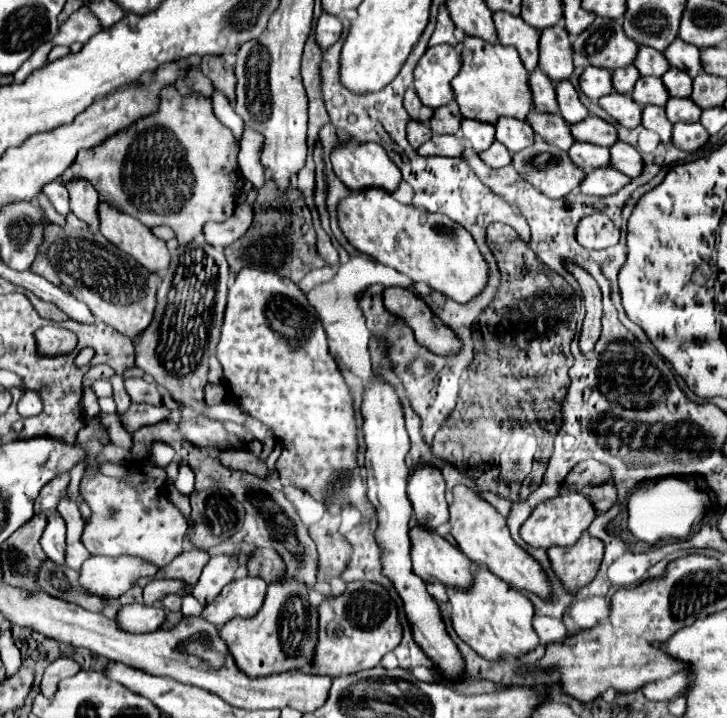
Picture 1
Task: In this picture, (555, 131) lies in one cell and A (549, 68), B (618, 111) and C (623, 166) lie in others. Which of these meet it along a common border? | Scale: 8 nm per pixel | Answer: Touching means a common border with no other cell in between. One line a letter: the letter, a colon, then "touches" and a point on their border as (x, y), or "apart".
A: apart
B: apart
C: apart

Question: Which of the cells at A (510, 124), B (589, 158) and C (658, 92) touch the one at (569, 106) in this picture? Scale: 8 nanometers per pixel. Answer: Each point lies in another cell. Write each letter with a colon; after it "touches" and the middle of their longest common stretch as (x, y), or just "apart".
A: apart
B: apart
C: apart

